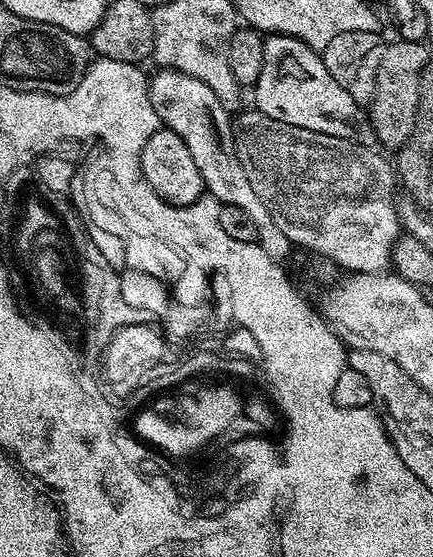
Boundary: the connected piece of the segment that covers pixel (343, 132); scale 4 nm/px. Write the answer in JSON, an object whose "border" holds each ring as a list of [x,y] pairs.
{"border":[[[272,33],[270,36],[264,37],[263,47],[265,48],[265,64],[261,68],[261,76],[256,80],[253,87],[255,93],[255,102],[257,105],[258,113],[269,116],[273,120],[281,120],[285,124],[293,124],[297,128],[305,128],[309,132],[317,132],[328,138],[344,138],[346,142],[358,142],[360,146],[371,146],[376,141],[374,130],[371,128],[370,117],[366,113],[359,114],[361,110],[360,103],[353,100],[353,96],[349,96],[349,92],[345,92],[345,88],[341,88],[341,84],[337,84],[337,80],[333,80],[333,76],[329,76],[329,68],[325,68],[320,51],[311,50],[306,46],[301,39],[290,38],[289,35]]]}

